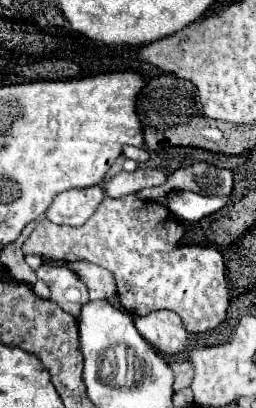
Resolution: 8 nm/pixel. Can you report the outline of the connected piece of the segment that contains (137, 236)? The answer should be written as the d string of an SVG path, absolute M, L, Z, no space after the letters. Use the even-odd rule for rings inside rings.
M136 196L106 198L84 226L78 226L78 228L60 226L50 220L38 222L30 238L24 242L22 252L24 256L36 254L36 256L62 260L62 262L76 262L76 260L94 262L114 274L114 280L118 286L118 298L130 314L146 316L148 312L154 312L158 308L168 308L182 318L182 324L188 332L198 334L198 332L216 328L226 318L230 298L228 298L228 284L224 278L224 258L212 246L182 244L180 242L182 232L184 232L184 226L176 224L176 218L172 218L172 212L158 202L146 202Z

